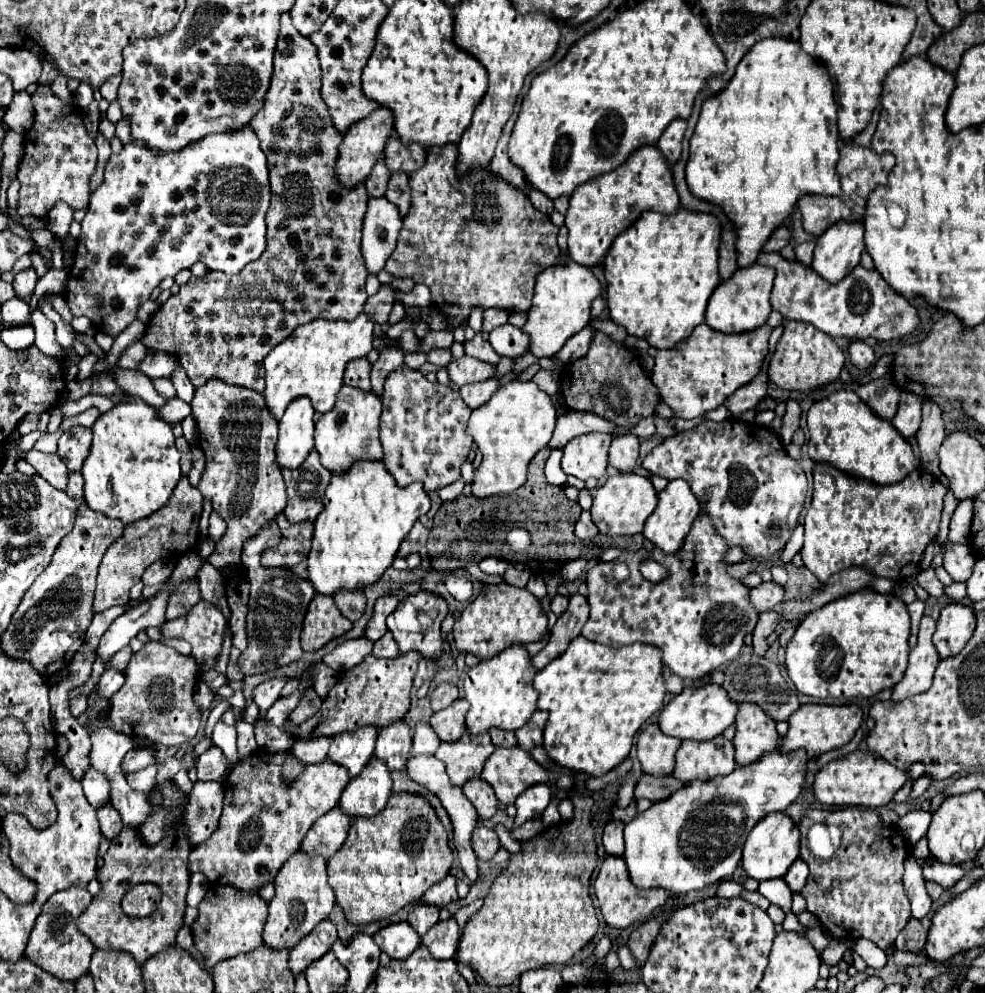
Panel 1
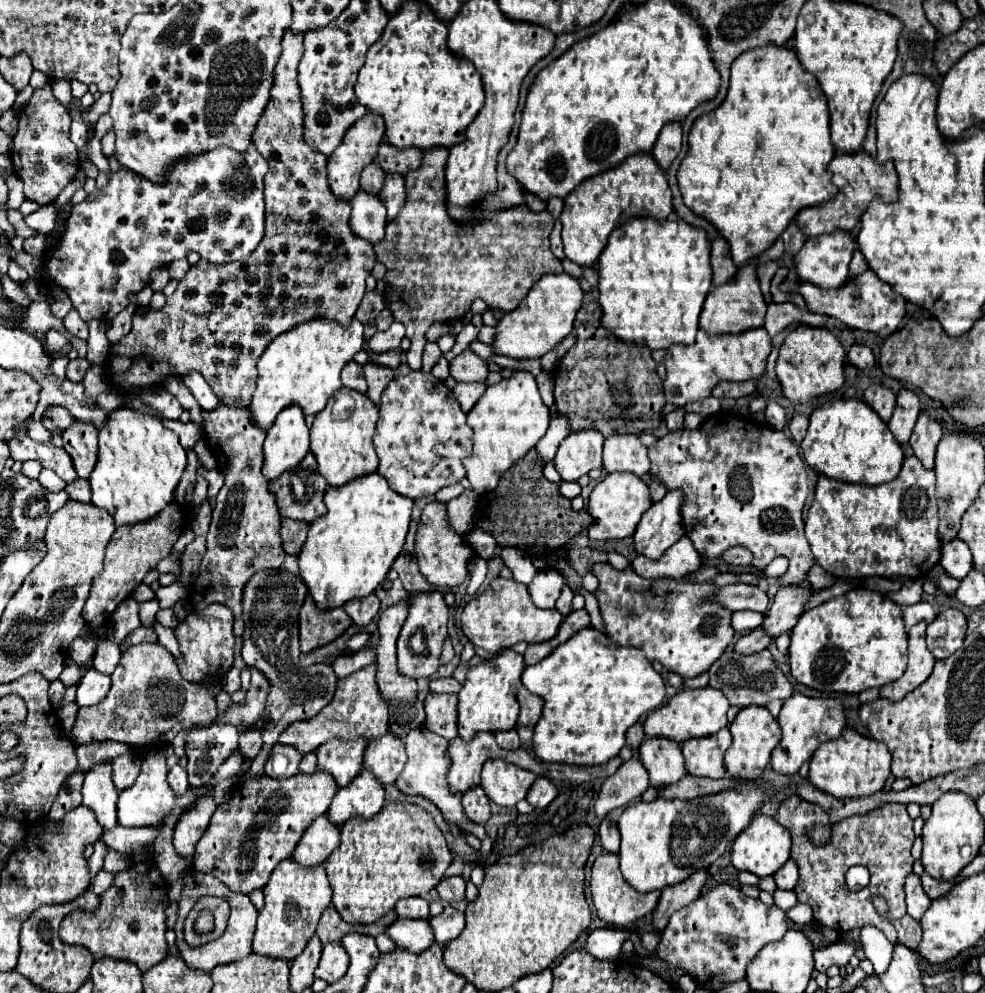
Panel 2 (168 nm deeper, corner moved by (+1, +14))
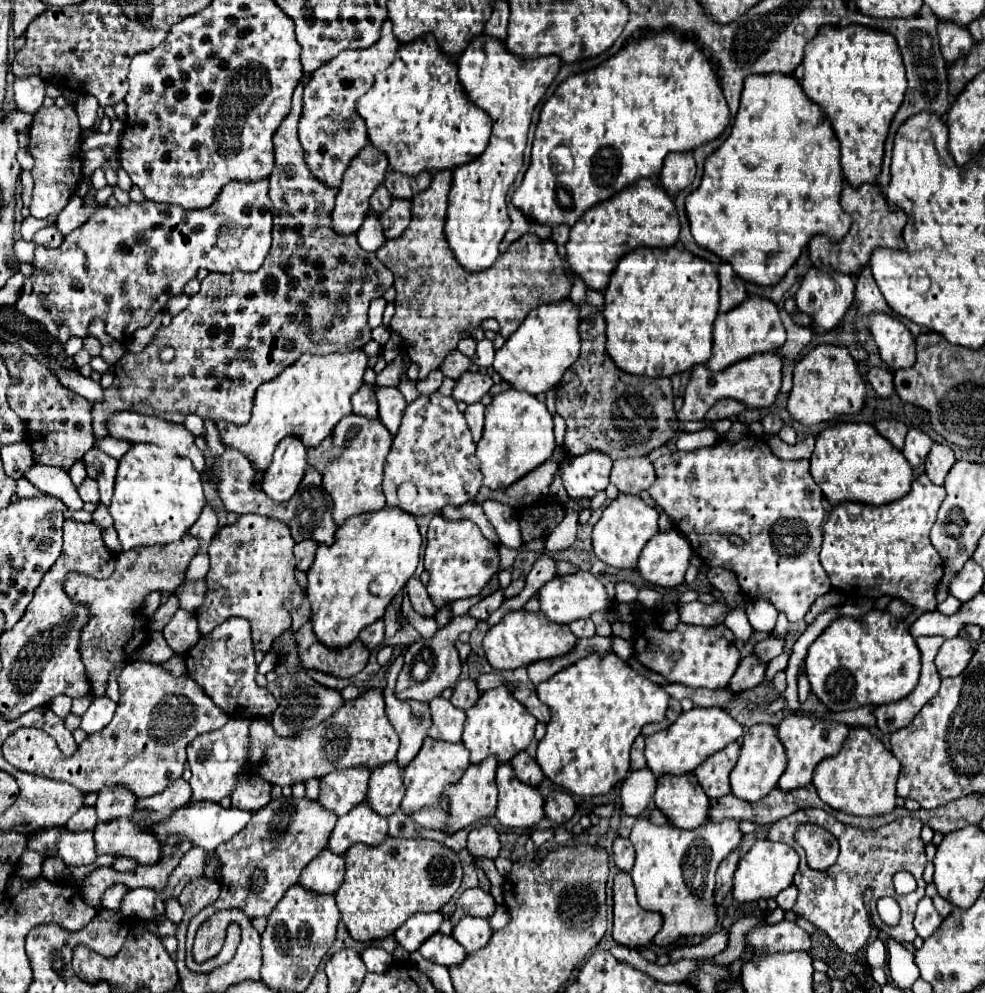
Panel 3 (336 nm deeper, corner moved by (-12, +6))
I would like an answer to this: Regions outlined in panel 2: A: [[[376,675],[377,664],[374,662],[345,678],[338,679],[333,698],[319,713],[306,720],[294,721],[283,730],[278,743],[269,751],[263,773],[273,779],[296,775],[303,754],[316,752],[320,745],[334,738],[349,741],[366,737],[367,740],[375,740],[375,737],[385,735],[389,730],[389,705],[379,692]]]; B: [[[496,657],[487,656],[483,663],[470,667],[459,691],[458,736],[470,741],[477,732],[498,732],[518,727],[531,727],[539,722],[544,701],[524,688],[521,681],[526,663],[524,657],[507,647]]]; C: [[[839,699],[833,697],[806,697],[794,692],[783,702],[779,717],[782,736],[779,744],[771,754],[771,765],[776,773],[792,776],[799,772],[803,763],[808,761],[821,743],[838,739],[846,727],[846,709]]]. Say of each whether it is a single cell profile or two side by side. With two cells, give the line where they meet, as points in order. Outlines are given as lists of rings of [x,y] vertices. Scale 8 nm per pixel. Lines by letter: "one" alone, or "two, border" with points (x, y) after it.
A: two, border (277, 743), (290, 744), (302, 754)
B: two, border (523, 688), (515, 694), (519, 706), (516, 718), (517, 725)
C: one

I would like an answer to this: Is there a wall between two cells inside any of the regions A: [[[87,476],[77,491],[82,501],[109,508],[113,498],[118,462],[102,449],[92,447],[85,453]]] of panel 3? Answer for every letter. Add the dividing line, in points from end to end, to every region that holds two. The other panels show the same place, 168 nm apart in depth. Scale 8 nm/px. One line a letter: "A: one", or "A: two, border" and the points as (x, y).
A: two, border (88, 477), (97, 485), (99, 503)

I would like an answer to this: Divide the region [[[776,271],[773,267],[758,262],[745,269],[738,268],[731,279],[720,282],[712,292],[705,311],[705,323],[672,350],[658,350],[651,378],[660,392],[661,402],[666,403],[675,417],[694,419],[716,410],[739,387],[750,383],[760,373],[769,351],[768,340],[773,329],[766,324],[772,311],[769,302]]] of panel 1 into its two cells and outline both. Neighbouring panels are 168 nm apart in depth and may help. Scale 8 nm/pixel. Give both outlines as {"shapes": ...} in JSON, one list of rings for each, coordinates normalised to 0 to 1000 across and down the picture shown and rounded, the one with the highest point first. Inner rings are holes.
{"shapes":[[[[768,264],[756,271],[749,270],[742,281],[731,284],[723,294],[716,313],[716,324],[720,332],[730,336],[758,336],[759,333],[771,332],[776,328],[784,313],[781,301],[787,278],[788,273],[785,269]]],[[[716,324],[707,329],[706,334],[684,351],[668,352],[661,381],[670,395],[671,405],[682,412],[685,420],[692,422],[705,422],[718,417],[719,414],[727,413],[727,410],[734,408],[747,392],[761,386],[772,376],[776,362],[780,358],[780,342],[784,333],[781,327],[776,326],[771,332],[759,333],[758,336],[730,336],[720,332]]]]}

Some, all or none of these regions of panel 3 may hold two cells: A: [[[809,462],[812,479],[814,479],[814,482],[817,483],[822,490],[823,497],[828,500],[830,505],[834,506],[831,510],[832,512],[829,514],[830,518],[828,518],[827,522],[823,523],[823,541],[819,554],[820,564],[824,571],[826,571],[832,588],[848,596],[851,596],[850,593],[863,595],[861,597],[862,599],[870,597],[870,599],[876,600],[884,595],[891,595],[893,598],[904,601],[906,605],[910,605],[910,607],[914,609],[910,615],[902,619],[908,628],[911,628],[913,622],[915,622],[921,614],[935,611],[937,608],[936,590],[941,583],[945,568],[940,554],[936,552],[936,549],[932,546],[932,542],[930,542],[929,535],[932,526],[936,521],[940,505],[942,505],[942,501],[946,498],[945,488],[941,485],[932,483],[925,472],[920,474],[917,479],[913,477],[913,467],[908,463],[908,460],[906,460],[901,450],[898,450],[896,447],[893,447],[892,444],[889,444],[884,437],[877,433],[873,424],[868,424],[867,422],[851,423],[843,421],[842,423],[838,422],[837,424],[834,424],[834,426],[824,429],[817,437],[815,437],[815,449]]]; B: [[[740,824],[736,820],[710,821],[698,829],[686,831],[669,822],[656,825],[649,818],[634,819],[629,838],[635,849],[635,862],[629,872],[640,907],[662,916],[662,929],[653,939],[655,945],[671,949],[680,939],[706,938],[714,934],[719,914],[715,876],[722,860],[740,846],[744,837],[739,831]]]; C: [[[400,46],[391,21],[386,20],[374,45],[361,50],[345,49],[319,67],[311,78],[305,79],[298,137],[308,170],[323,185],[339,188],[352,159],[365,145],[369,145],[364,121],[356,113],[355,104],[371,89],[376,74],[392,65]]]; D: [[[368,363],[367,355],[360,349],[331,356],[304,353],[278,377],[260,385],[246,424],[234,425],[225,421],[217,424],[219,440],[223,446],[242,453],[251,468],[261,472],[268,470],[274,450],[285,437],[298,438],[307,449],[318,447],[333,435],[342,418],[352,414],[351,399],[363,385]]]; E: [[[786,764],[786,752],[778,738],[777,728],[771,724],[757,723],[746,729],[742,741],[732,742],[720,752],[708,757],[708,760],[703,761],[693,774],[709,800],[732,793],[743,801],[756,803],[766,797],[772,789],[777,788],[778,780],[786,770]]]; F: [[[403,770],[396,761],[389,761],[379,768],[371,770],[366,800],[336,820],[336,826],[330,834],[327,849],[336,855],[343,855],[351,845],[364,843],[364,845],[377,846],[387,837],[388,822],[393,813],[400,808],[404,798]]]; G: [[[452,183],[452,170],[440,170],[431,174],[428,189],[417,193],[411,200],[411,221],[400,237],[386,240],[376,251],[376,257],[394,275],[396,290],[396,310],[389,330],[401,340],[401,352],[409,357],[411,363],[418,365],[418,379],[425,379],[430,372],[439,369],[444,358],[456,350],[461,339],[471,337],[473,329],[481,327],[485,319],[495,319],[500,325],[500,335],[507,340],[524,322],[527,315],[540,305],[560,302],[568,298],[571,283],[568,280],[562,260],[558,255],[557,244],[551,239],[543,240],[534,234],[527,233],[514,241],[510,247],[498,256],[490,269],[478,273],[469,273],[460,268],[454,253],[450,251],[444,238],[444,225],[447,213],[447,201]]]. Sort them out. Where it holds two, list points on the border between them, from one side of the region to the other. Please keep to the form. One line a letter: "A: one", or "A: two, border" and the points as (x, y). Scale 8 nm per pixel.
A: two, border (914, 477), (909, 491), (890, 502), (876, 505), (844, 501), (834, 506)
B: one
C: one
D: one
E: two, border (740, 742), (737, 760), (728, 776), (730, 792)
F: two, border (364, 802), (375, 811), (386, 818)
G: one

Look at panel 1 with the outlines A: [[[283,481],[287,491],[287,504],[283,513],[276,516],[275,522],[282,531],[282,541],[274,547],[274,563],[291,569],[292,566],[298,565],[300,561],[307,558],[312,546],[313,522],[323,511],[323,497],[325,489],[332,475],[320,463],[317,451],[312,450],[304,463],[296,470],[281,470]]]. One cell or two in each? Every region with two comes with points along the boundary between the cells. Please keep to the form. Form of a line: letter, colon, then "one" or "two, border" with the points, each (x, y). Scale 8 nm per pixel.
A: two, border (283, 512), (284, 517), (290, 522), (312, 522)

